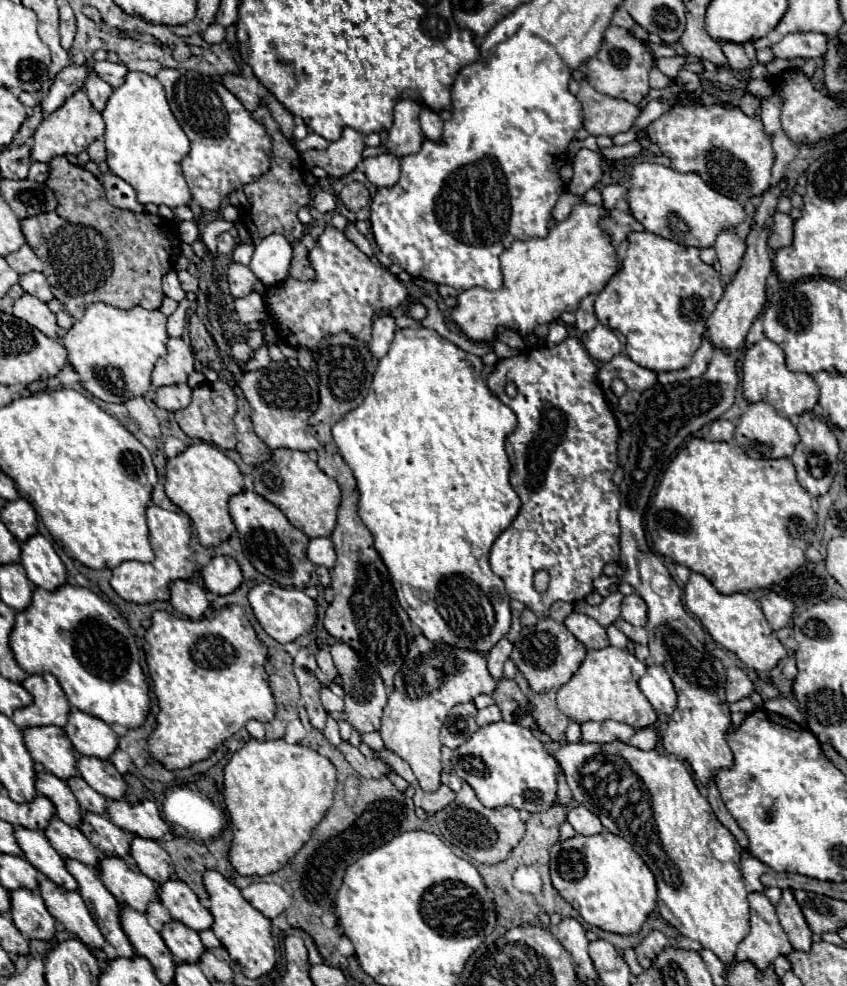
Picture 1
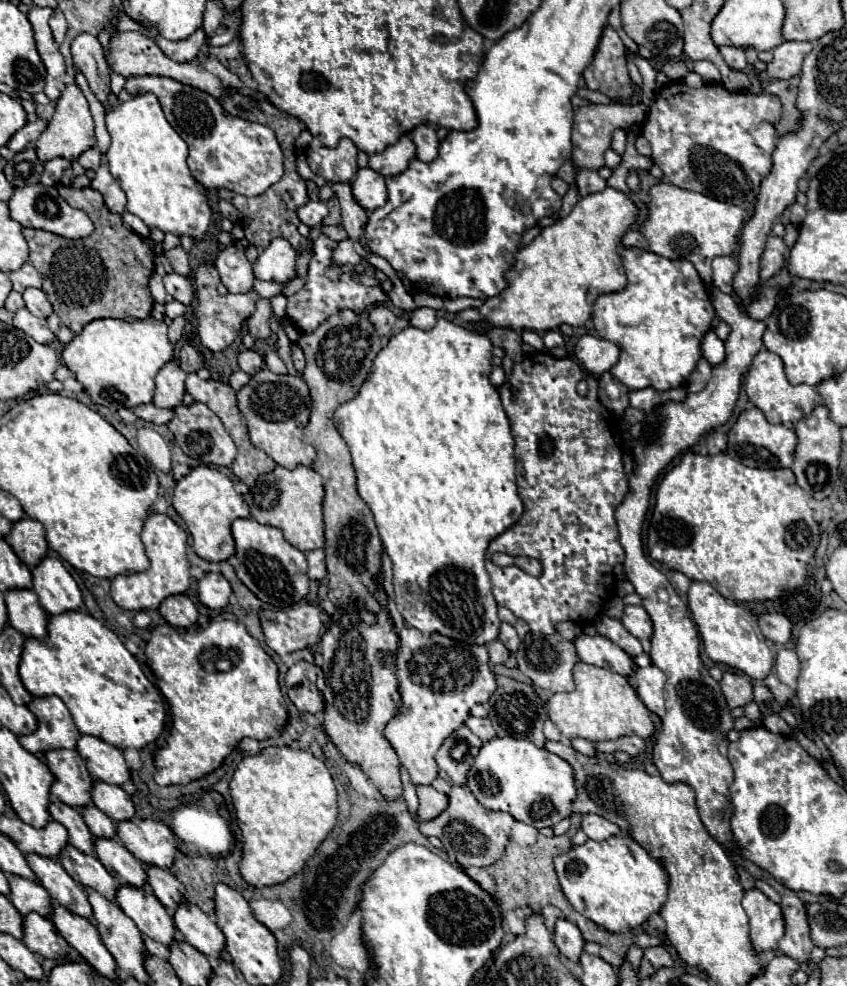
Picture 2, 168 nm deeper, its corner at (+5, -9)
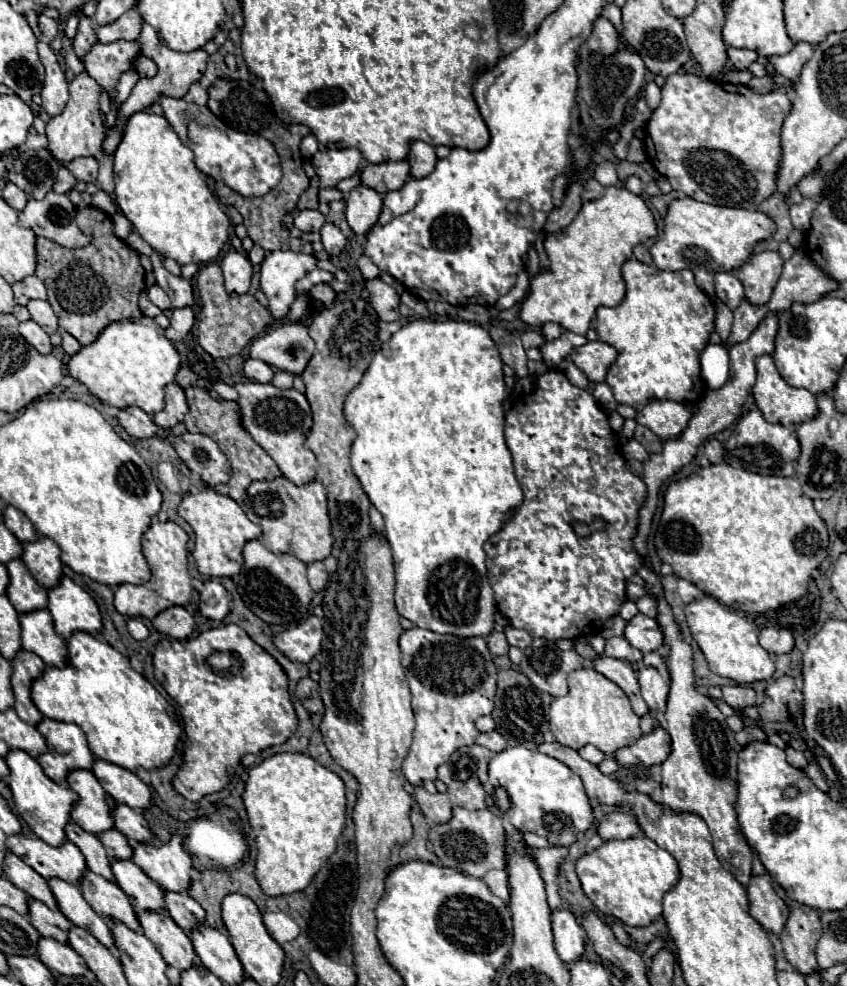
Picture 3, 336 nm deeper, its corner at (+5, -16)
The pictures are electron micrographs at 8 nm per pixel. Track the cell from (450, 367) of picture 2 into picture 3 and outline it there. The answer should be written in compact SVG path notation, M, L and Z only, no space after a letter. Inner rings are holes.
M414 320L402 330L398 330L372 358L372 364L364 372L362 382L346 396L344 402L344 418L346 422L356 430L356 440L352 442L352 468L358 476L364 492L368 494L370 502L376 506L376 510L384 518L384 536L392 548L394 568L396 568L396 610L400 616L408 618L414 626L426 628L438 634L452 634L460 638L472 638L482 636L486 638L494 630L494 614L496 614L496 602L494 592L486 578L486 552L484 542L496 534L504 524L508 524L512 512L520 508L524 496L522 488L514 476L512 466L512 454L506 446L504 438L504 410L502 402L506 398L506 386L504 386L504 372L502 372L502 360L498 356L498 348L488 336L488 332L478 326L464 320Z

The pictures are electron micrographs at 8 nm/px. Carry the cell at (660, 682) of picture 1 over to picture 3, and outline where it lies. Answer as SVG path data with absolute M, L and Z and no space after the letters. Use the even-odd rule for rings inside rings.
M640 668L638 682L642 690L642 698L648 704L652 714L662 714L666 710L668 682L658 674L656 668Z

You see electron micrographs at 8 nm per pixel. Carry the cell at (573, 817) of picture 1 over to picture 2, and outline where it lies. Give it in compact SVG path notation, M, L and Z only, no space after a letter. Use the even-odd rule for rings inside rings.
M584 815L582 829L594 841L604 841L612 835L620 835L620 827L612 821L608 821L606 817L600 817L600 815Z

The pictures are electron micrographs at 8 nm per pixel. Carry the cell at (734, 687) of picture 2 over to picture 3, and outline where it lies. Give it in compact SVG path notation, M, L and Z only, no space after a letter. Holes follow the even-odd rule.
M722 686L722 694L728 706L732 706L734 710L742 710L746 706L754 706L756 704L756 694L750 686Z

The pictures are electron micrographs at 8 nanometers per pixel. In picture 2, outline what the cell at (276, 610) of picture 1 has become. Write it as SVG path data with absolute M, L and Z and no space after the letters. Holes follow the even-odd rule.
M294 605L290 609L262 611L262 631L266 645L280 657L298 649L314 647L320 641L320 609L314 605Z

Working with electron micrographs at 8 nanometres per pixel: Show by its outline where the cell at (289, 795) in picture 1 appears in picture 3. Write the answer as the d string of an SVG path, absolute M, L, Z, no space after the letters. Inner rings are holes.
M274 754L248 770L246 788L242 794L250 828L256 834L256 880L264 894L282 896L304 890L314 874L326 864L328 856L336 850L336 840L344 828L344 782L340 776L314 762L306 754Z

